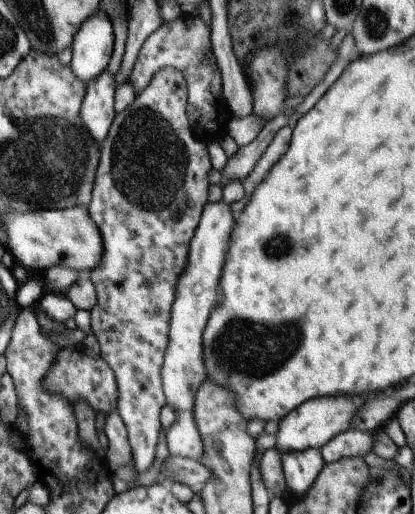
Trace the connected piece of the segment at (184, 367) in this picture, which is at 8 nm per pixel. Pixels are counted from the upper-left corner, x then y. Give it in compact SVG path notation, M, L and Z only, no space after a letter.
M223 199L208 202L201 213L194 237L189 245L187 268L179 277L171 311L169 344L161 371L165 400L176 411L176 423L166 432L167 446L172 455L198 460L204 444L194 416L195 395L207 373L203 358L203 331L211 312L220 299L221 273L229 250L231 235L236 225L236 214Z

